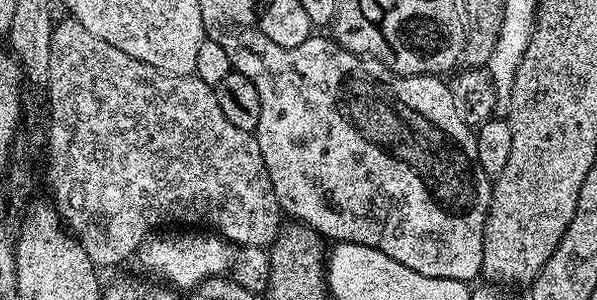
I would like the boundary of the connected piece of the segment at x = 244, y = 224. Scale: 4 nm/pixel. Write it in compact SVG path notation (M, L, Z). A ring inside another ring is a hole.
M71 18L57 23L52 29L52 49L50 50L50 66L48 67L48 112L52 117L46 120L46 153L48 152L48 184L52 187L52 200L61 221L67 231L80 241L92 263L120 264L127 256L133 257L143 242L155 233L159 224L209 224L225 241L241 248L267 249L276 241L282 227L280 204L274 194L274 186L270 182L270 174L266 170L266 162L262 158L262 150L258 150L258 142L253 133L238 130L238 126L226 119L222 114L222 106L218 106L216 89L213 85L202 82L196 75L175 76L169 72L158 70L141 60L130 58L118 46L110 46L110 42L102 42L102 38L94 38L86 26Z

